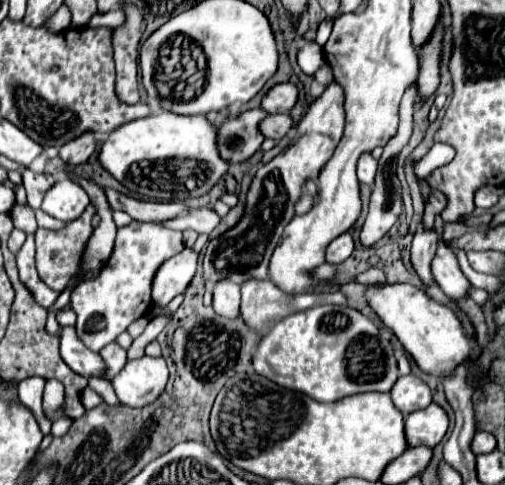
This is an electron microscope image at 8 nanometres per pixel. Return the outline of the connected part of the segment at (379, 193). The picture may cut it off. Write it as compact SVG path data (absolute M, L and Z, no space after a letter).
M411 85L401 101L401 111L399 111L399 131L397 135L383 147L383 155L379 159L379 167L377 167L377 175L375 175L375 183L373 183L373 191L371 191L371 201L369 201L369 213L367 219L361 227L361 243L365 247L373 245L375 241L379 241L399 219L401 215L401 185L399 179L395 175L395 163L397 163L397 153L401 151L401 147L409 141L411 135L411 123L413 123L413 95L415 95L415 85Z

